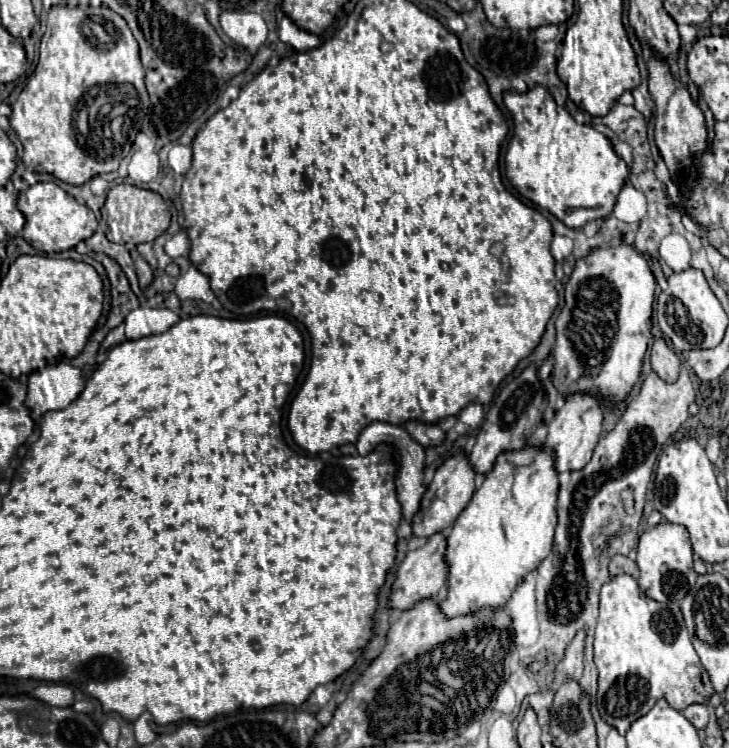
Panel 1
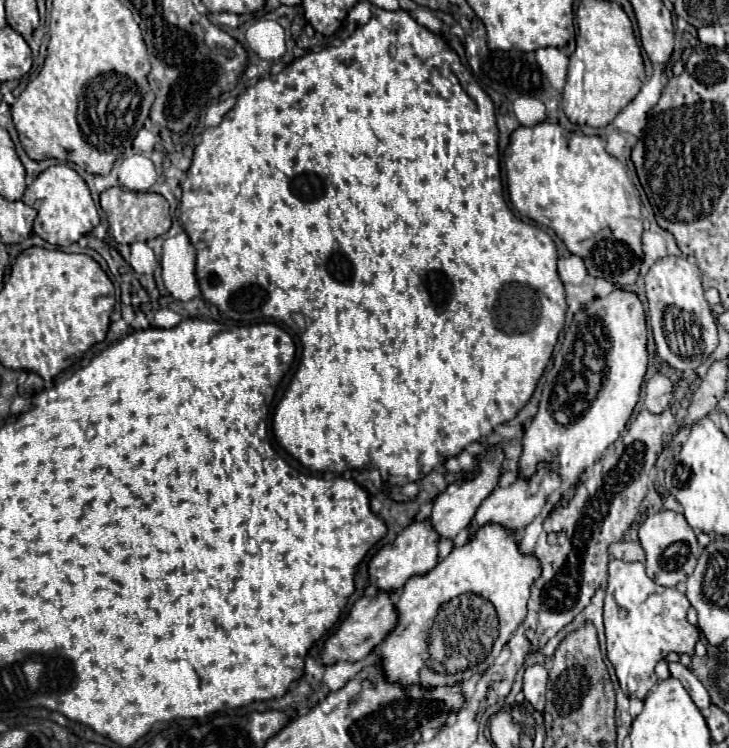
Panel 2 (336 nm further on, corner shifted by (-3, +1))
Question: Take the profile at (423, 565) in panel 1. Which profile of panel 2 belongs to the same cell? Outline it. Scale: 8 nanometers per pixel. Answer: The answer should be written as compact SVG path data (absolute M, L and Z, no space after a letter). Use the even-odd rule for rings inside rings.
M379 591L373 597L361 597L355 601L355 605L351 607L351 613L347 615L347 619L339 625L339 629L325 641L323 653L321 653L321 663L323 665L331 665L337 661L363 661L367 657L373 655L375 647L379 647L385 637L397 627L399 621L399 613L395 603L391 601L391 593L387 591Z

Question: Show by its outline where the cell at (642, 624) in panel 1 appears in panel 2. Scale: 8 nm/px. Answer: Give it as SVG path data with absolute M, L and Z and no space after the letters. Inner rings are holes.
M609 561L609 585L605 595L605 637L607 659L611 661L621 691L627 697L645 699L649 689L657 683L655 665L673 653L695 655L695 645L701 639L699 629L687 621L689 601L677 589L667 589L653 583L645 575L643 563Z

